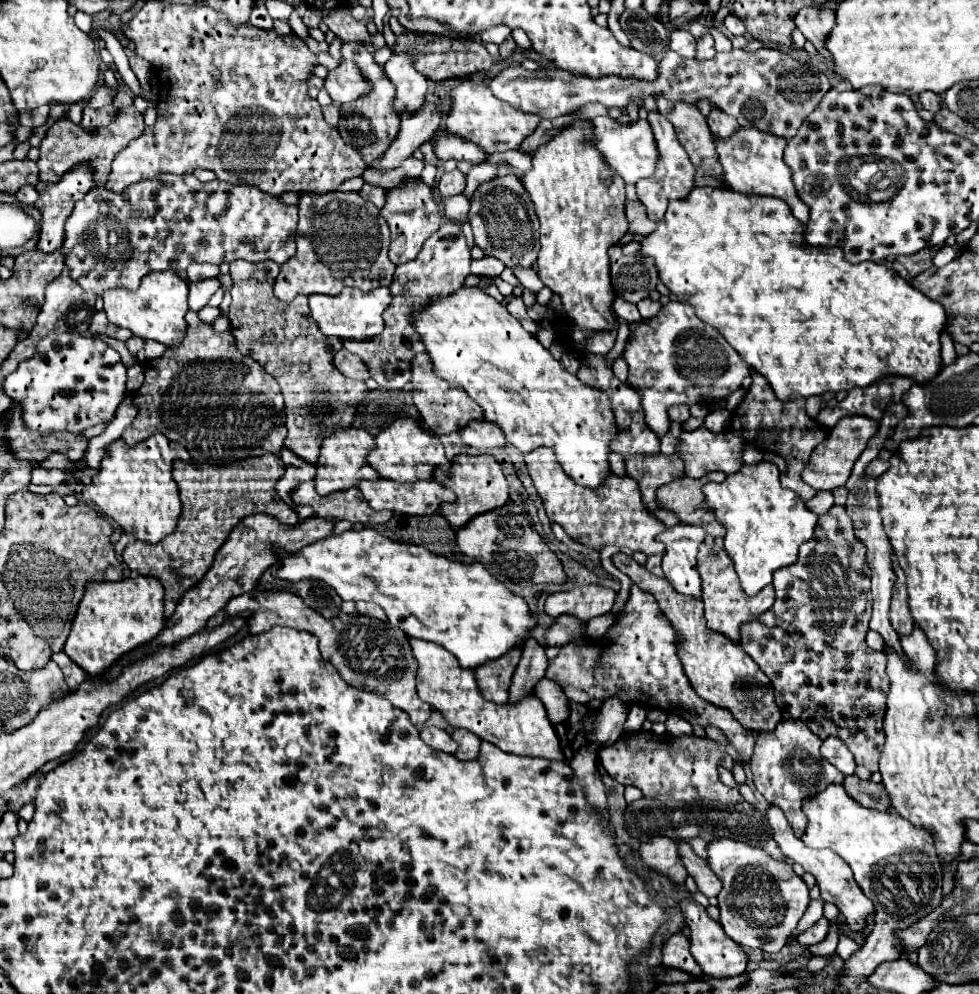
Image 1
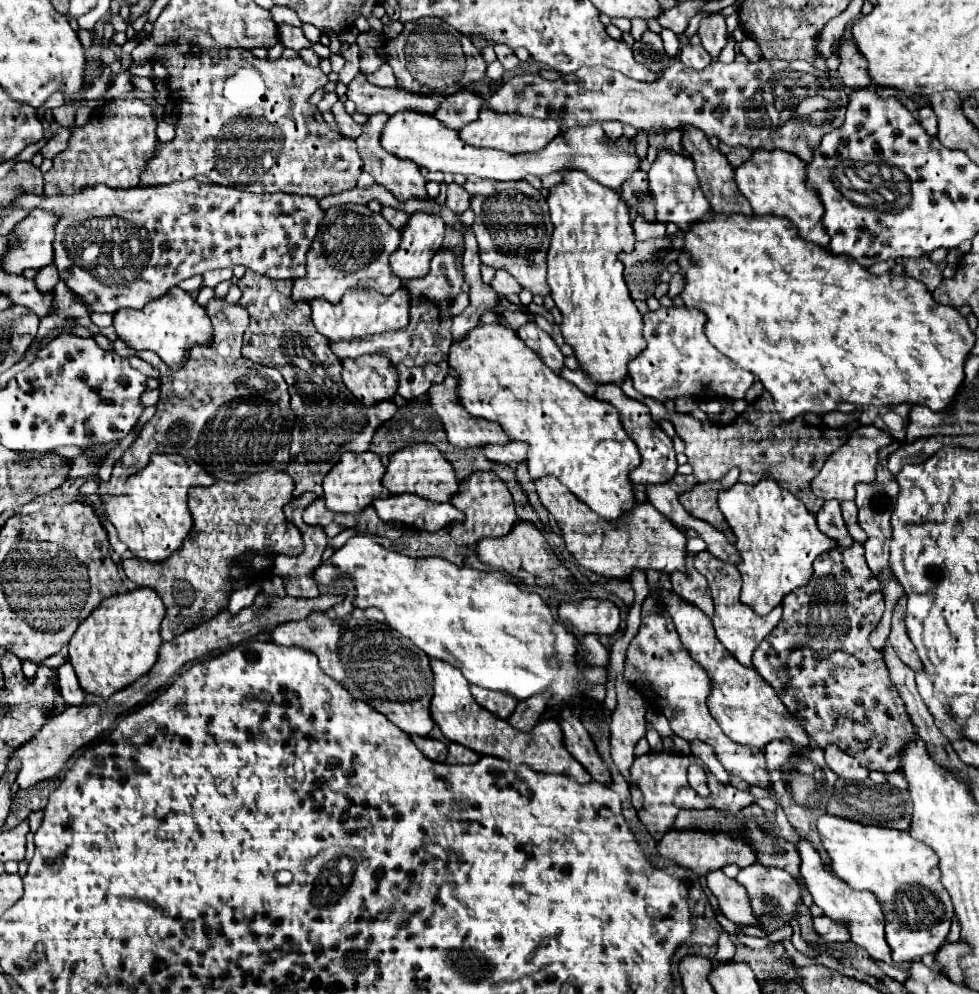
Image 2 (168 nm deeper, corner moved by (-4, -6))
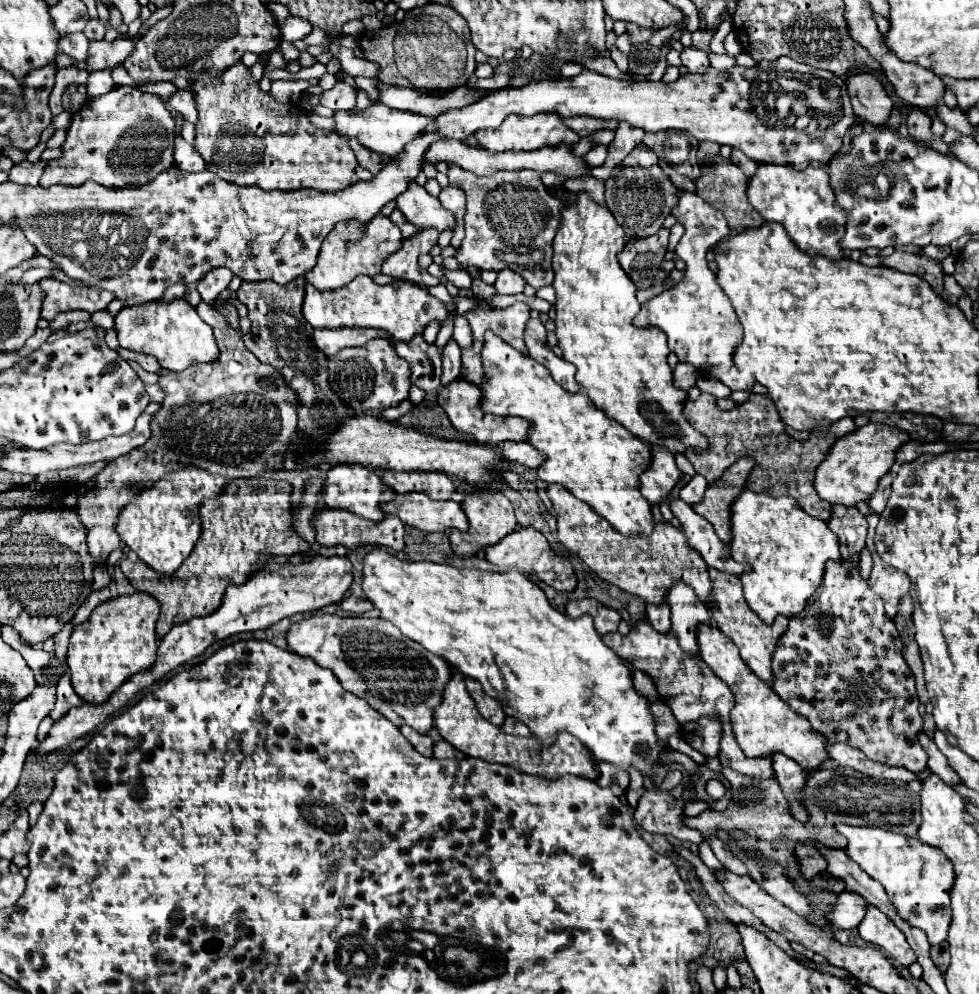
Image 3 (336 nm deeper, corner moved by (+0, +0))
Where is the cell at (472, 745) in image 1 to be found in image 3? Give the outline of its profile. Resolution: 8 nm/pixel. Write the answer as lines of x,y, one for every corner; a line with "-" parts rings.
446,741
434,743
434,757
436,759
464,759
464,755
460,751
452,749
450,743
446,743

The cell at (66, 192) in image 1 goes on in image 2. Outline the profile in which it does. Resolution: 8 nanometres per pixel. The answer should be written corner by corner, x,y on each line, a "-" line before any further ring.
42,209
30,211
28,217
14,227
14,235
18,235
20,241
16,241
14,235
10,237
2,267
8,273
20,275
24,269
50,265
54,261
54,223
58,223
58,215

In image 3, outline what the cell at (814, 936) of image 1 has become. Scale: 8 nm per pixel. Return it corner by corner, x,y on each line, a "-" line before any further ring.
842,891
838,895
838,903
830,907
828,919
838,929
854,929
860,925
864,913
866,913
866,899
852,891

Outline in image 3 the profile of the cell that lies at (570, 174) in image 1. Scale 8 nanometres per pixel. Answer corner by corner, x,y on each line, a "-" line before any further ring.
578,193
576,205
562,211
562,225
554,237
554,289
556,289
556,335
564,359
576,365
576,381
584,387
586,395
608,417
614,417
630,433
650,445
662,445
672,455
686,455
688,449
706,451
708,441
684,417
684,401
688,393
678,389
672,379
672,369
666,361
670,349
666,335
660,329
634,327
632,319
640,311
636,301
636,285
618,263
618,253
624,249
624,229
614,221
606,207
596,205
586,193

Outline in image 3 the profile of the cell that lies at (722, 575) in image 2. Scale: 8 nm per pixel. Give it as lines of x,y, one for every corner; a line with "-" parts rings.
710,569
710,579
714,583
712,595
718,603
718,607
712,611
712,619
716,621
718,629
736,643
736,647
740,649
742,659
746,661
746,665
764,681
772,683
774,673
772,673
772,653
774,653
774,645
778,643
778,637
782,637
782,633
788,627
788,619
786,617
778,617
774,625
766,625
746,603
744,595
742,595
742,587
740,587
740,579
736,575
730,573
720,573
716,569

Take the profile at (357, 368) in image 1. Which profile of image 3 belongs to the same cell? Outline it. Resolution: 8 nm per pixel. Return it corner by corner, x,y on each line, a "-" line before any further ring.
376,337
362,347
340,349
334,357
328,359
330,371
330,387
346,405
350,405
358,415
382,411
386,407
394,407
408,399
410,391
410,365
402,357
396,355
394,347
388,339

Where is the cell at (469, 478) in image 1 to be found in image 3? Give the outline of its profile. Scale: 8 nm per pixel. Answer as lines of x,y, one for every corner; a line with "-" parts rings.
472,491
472,493
466,493
462,509
464,509
468,521
470,521
470,529
466,533
460,533
456,529
450,533
452,551
458,557
474,557
480,549
498,543
502,537
506,537
508,533
512,533
516,529
516,517
514,517
512,503
500,491

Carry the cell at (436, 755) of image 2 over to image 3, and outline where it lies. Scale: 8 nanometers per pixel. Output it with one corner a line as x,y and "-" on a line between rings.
402,725
400,731
402,731
402,735
412,743
412,747
414,747
420,755
432,757
432,739
430,739
428,735
420,735
418,731
410,729
408,725

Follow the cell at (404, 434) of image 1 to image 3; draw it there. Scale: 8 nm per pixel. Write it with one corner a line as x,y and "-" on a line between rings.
384,471
382,483
394,489
396,493
408,493
418,491
426,493
432,499
450,499
454,493
454,483
444,473
422,473
422,471
410,471
410,473
394,473

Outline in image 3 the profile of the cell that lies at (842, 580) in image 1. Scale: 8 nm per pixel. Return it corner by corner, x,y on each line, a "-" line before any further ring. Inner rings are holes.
830,561
826,565
826,573
824,573
824,579
822,579
822,585
818,587
818,591
812,595
812,599
808,601
808,607
796,615
796,617
790,617
790,625
788,625
788,631
778,639
778,645
776,645
776,651
774,651
774,657
772,657
772,669
774,669
774,681
772,681
772,687
774,691
782,697
782,701
786,701
796,713
804,715
812,729
816,729
818,733
822,733
828,743
848,743
850,747
856,747
860,751
866,753
866,757
870,757
872,761
878,761
878,763
888,763
888,765
898,765
898,767
904,767
912,773
922,773
926,769
926,751
922,749
922,745
918,745
918,733
922,733
922,717
918,713
918,695
916,695
916,687
914,687
914,675
910,673
910,667
906,665
904,657
902,657
902,643
898,639
898,631
894,629
894,621
886,615
884,611
884,605
882,605
882,599
868,587
868,583
860,577
858,569
854,567
854,563
848,563
848,561
842,561
842,563
836,563
836,561
-
860,687
866,687
866,691
872,695
870,701
860,701
858,695
856,695
856,689

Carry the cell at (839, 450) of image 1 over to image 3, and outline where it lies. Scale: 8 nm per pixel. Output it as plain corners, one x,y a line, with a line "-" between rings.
868,423
854,433
838,439
816,471
814,487
818,495
832,505
846,507
854,507
858,501
868,501
878,487
878,481
892,469
896,461
896,451
908,441
910,433
882,423

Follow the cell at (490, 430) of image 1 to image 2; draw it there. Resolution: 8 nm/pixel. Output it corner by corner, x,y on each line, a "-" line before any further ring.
510,441
506,445
486,445
484,447
486,457
490,461
498,461
498,463
520,463
526,459
526,443
522,441

